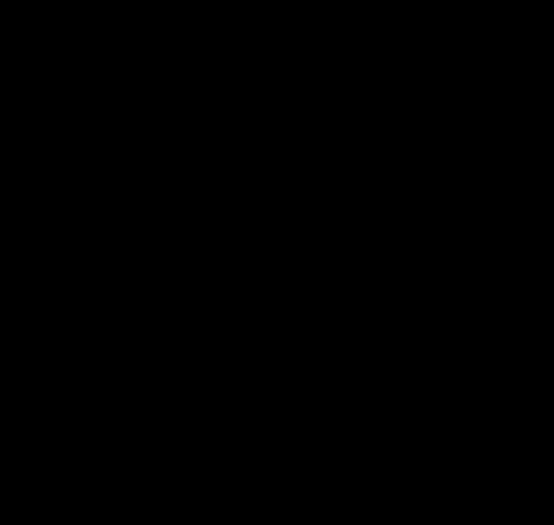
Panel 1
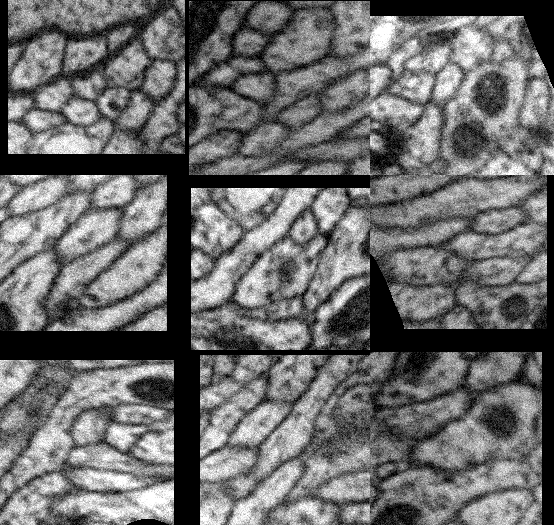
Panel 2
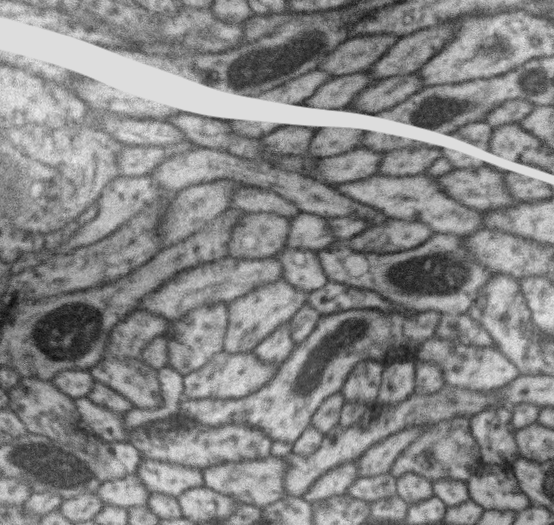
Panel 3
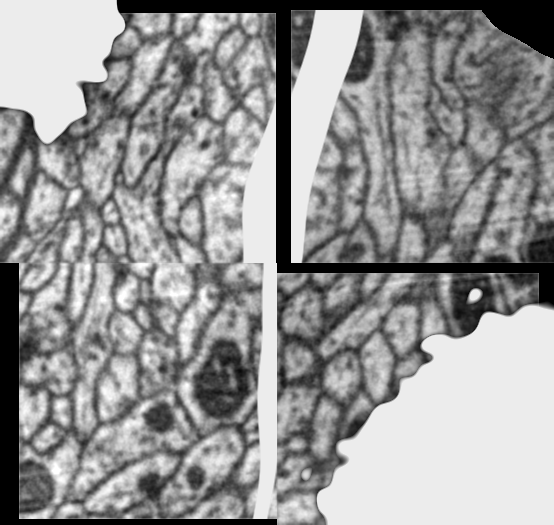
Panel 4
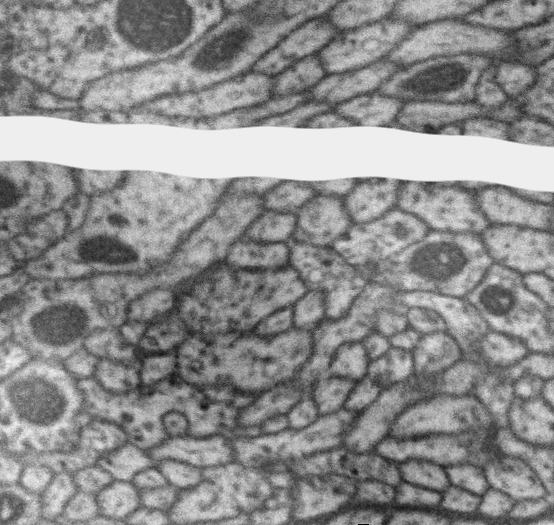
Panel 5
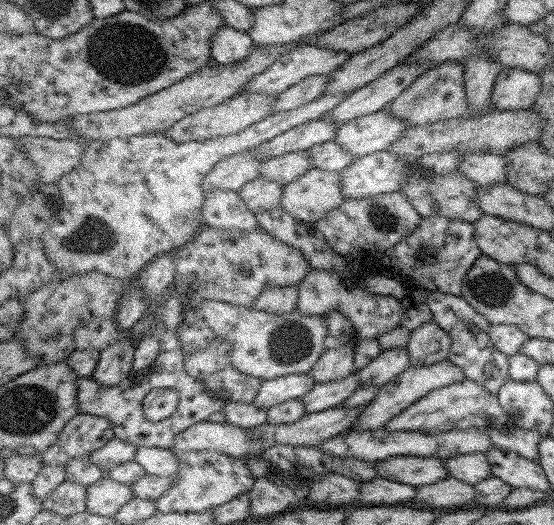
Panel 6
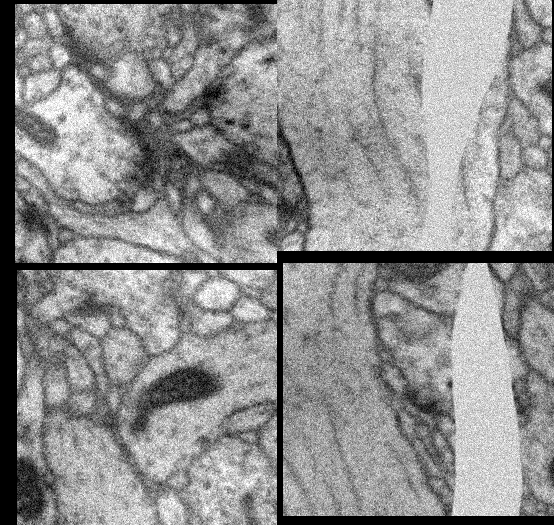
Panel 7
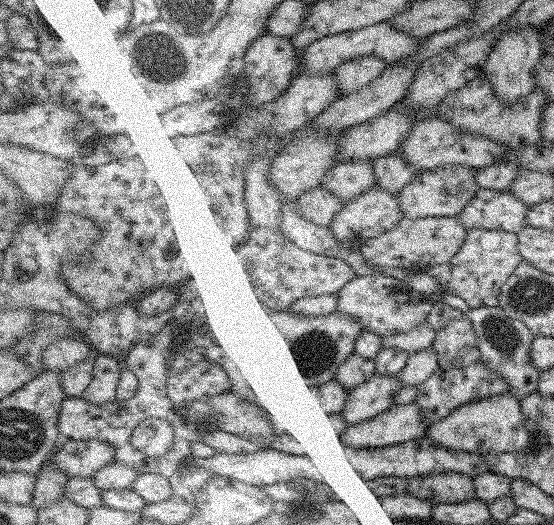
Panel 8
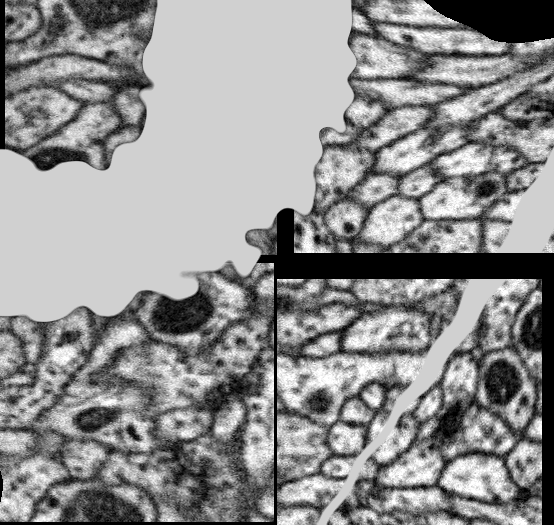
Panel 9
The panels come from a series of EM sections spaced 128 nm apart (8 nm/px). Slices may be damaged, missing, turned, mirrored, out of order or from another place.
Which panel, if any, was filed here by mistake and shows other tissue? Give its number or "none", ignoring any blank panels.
7

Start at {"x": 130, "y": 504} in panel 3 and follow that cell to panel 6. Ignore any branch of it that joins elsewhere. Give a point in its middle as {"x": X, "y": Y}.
{"x": 115, "y": 453}

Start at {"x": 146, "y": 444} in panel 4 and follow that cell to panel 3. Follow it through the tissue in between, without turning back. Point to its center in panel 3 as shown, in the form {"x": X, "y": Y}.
{"x": 502, "y": 306}

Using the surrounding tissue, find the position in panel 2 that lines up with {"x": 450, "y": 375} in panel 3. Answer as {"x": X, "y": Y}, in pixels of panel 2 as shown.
{"x": 286, "y": 255}

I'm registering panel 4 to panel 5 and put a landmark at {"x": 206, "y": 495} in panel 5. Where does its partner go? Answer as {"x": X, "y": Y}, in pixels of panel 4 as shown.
{"x": 93, "y": 87}

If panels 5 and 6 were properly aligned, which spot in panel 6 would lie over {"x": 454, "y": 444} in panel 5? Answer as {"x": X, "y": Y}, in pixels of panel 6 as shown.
{"x": 449, "y": 437}

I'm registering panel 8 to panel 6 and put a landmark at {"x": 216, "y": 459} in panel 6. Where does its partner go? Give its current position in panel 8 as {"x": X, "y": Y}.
{"x": 228, "y": 490}

